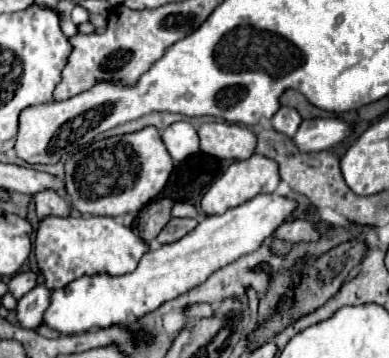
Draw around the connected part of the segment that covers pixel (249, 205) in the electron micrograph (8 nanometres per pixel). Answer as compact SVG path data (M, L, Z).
M259 193L251 201L227 209L221 215L207 215L201 223L183 239L153 247L137 265L133 273L111 277L111 275L85 275L69 285L55 289L51 305L45 311L45 325L67 333L85 333L91 327L111 327L129 319L139 319L165 301L193 289L203 283L215 269L237 261L239 257L257 251L277 227L291 217L297 209L297 201L281 197L277 193Z

